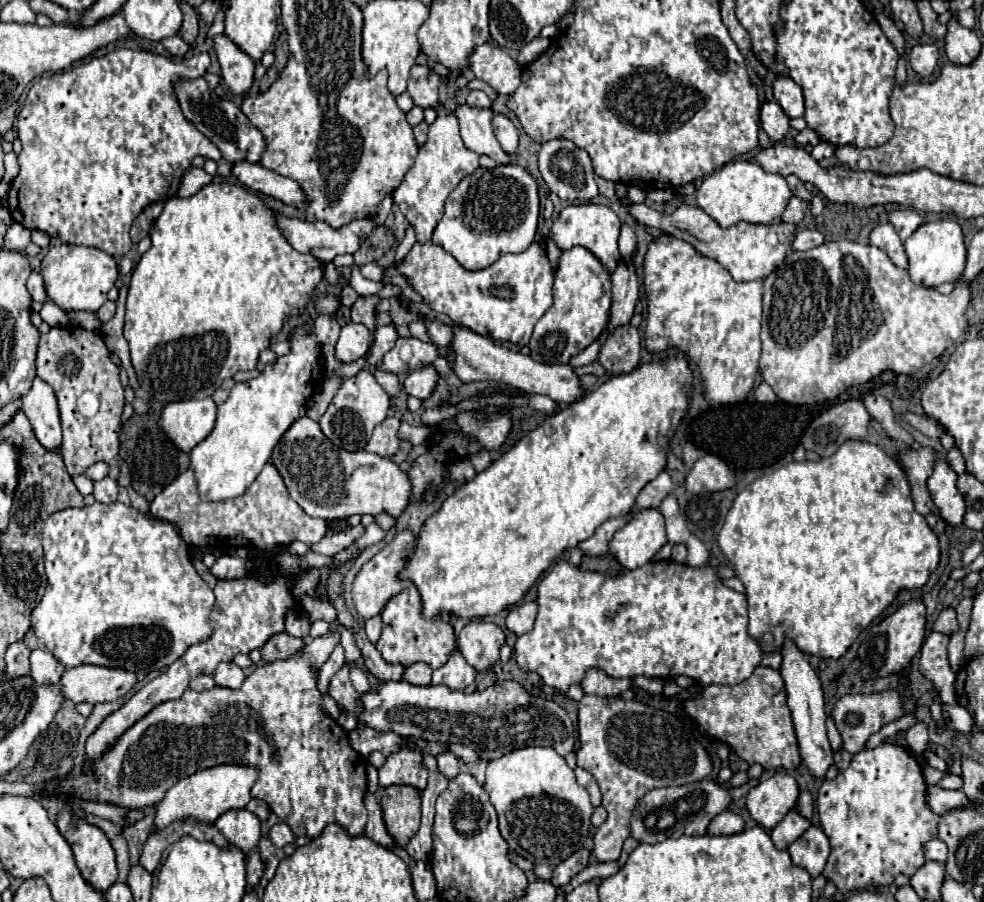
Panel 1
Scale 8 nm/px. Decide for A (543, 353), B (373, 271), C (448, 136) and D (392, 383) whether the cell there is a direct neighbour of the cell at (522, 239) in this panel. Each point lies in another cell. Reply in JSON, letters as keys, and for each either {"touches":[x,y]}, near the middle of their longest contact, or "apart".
{"A":"apart","B":"apart","C":{"touches":[446,201]},"D":"apart"}

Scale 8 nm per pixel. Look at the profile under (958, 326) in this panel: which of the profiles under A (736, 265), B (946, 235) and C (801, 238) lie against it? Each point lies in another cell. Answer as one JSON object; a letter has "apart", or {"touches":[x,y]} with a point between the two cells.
{"A":{"touches":[779,264]},"B":{"touches":[916,283]},"C":{"touches":[809,249]}}

